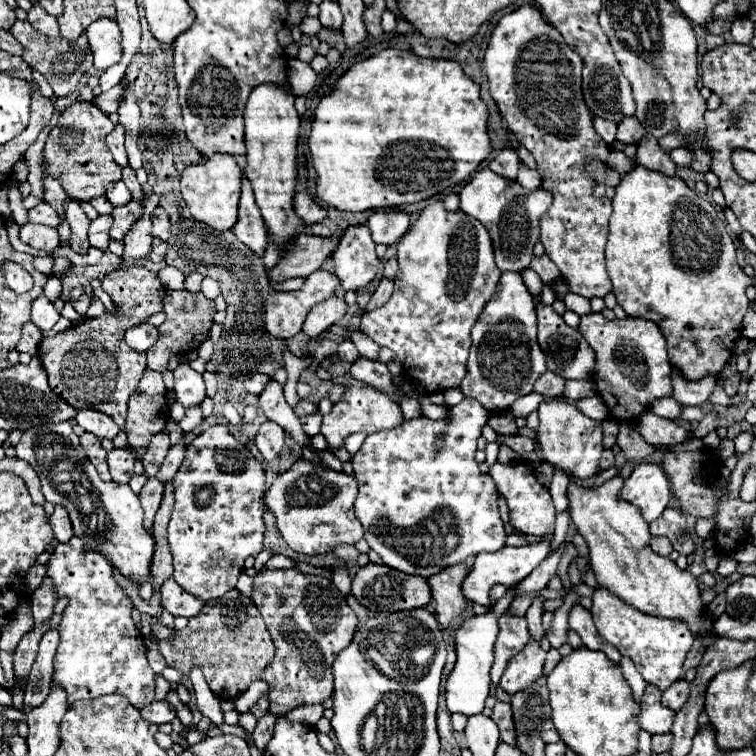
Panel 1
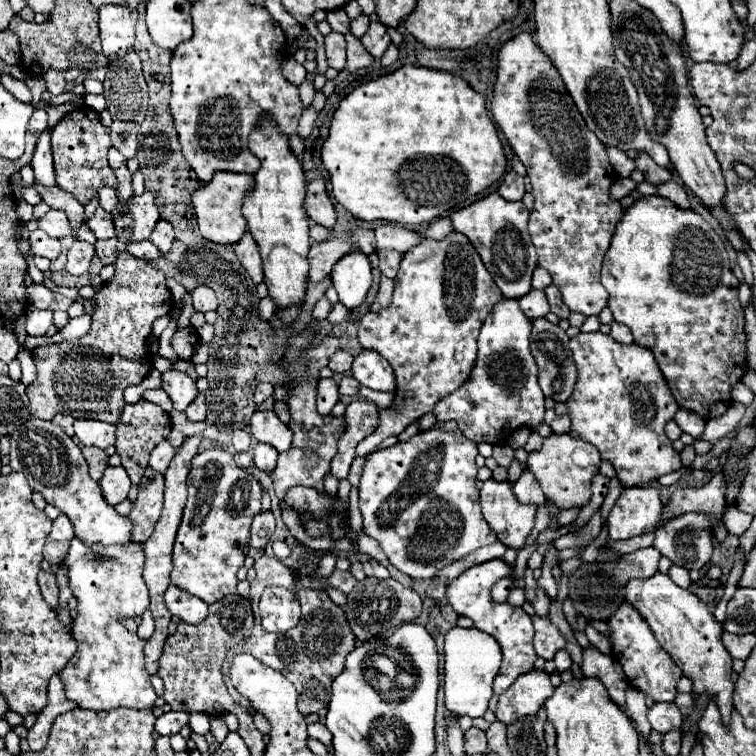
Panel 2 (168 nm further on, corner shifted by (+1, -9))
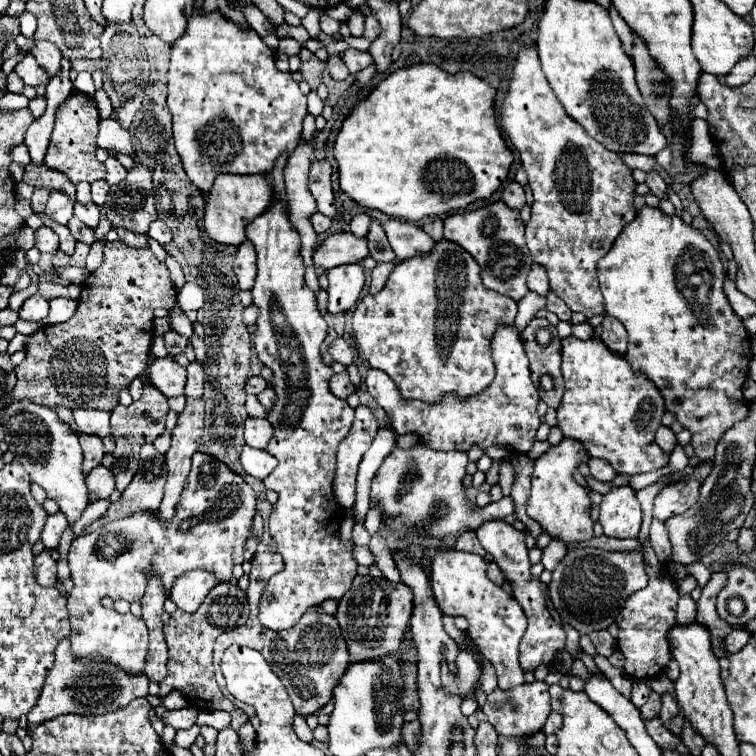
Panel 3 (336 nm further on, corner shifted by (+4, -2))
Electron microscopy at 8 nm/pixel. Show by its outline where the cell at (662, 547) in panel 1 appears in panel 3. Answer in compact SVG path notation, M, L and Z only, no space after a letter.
M674 472L662 476L658 482L638 492L638 500L644 510L644 524L638 534L640 546L636 550L608 552L600 548L580 548L580 550L568 552L562 558L562 562L556 566L556 570L552 572L552 582L548 584L552 604L556 606L560 618L572 624L580 634L606 630L616 620L628 596L640 588L646 588L648 574L646 574L646 562L644 562L644 542L648 540L648 530L652 522L652 502L656 494L670 482L670 478L674 478Z

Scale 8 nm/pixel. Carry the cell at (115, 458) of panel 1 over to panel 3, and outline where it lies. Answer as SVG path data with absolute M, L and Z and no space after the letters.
M106 466L94 468L86 478L88 478L86 482L88 482L88 488L90 488L90 502L94 502L98 498L108 498L116 488L114 474Z

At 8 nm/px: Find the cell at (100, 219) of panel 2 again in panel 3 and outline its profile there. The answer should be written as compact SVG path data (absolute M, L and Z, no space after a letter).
M76 202L74 204L74 216L76 218L80 218L86 226L90 226L92 230L94 228L98 228L98 222L100 222L101 209L99 206L90 202L90 204L80 204L80 202Z

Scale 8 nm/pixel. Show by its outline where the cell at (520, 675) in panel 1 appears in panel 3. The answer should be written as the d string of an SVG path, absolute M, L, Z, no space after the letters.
M534 680L530 684L520 684L512 690L500 690L496 688L482 706L482 712L488 716L488 722L498 730L498 734L504 736L524 736L530 732L540 732L542 724L546 722L550 714L550 694L548 684Z

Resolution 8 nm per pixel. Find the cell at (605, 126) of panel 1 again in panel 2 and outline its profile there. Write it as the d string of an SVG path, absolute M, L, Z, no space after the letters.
M609 147L607 153L609 153L609 161L611 161L613 169L619 173L619 177L629 177L631 171L635 171L635 161L629 159L621 149Z

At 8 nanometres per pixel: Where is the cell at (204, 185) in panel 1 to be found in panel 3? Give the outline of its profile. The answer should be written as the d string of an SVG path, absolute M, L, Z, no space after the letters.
M218 174L212 190L206 194L204 228L206 234L220 242L238 246L246 240L244 224L254 220L272 202L272 184L262 174Z

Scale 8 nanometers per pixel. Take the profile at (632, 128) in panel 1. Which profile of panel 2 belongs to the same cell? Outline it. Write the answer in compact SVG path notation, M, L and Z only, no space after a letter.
M639 153L639 157L635 159L635 163L637 163L637 169L645 175L645 181L651 183L651 185L655 185L655 187L673 179L671 173L667 169L659 167L647 153Z

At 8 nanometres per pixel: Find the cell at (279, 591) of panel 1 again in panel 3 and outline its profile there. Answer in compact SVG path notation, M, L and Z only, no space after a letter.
M264 552L264 554L254 554L252 562L252 570L250 570L250 586L246 590L248 596L248 604L250 604L250 616L248 622L240 628L234 628L230 632L224 632L222 636L216 638L213 654L213 664L215 670L215 678L219 687L227 698L230 698L236 707L245 712L249 718L255 715L252 706L239 702L232 698L228 693L225 680L220 667L220 660L226 650L227 644L244 644L248 648L258 650L268 664L274 668L274 672L278 672L278 676L282 676L282 682L296 706L296 712L300 716L308 716L318 712L330 698L332 698L332 688L338 682L338 678L342 676L342 672L346 670L346 666L350 664L350 654L346 648L346 642L340 634L340 626L338 620L332 614L324 614L322 606L312 606L308 608L308 612L300 618L300 622L290 628L290 630L270 630L262 624L258 624L258 598L260 598L260 586L276 572L280 572L284 568L284 560L278 552Z

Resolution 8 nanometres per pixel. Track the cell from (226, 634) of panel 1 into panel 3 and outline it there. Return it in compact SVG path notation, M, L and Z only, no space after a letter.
M216 584L210 594L206 596L206 600L202 602L202 608L198 608L198 612L194 614L188 614L188 612L182 612L182 610L176 610L170 618L170 622L164 626L164 638L166 638L166 644L168 644L168 676L160 682L160 696L168 696L172 690L180 690L188 704L196 710L206 710L206 712L212 712L212 710L226 710L230 712L232 716L232 728L234 730L240 730L242 724L248 722L248 716L236 708L218 688L218 682L214 678L214 668L212 668L212 646L214 646L214 640L222 634L222 632L228 632L230 628L236 628L236 626L242 626L246 624L248 620L248 600L246 600L246 592L242 592L238 586L234 584Z

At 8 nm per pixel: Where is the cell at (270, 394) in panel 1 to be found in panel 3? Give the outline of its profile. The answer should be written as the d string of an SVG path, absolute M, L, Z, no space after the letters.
M248 418L244 426L244 440L252 448L266 448L274 436L274 426L268 418Z

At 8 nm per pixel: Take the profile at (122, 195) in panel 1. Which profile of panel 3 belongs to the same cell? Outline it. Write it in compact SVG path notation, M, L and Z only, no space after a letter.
M96 180L92 182L92 202L102 206L106 202L106 196L108 196L108 190L110 190L110 184L106 180Z

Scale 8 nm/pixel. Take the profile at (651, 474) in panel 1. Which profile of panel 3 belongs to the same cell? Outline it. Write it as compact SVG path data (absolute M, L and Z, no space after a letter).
M630 486L612 488L600 504L600 524L606 536L636 538L642 526L642 508Z

